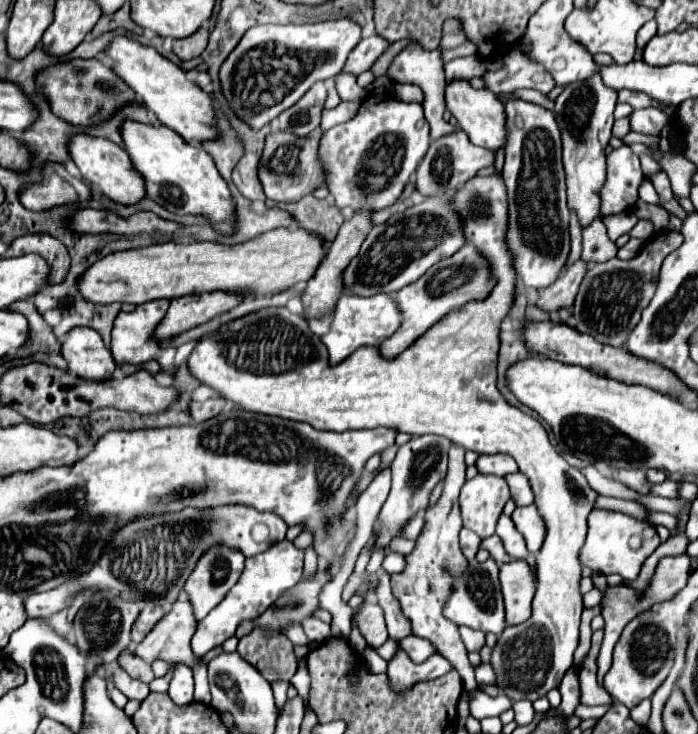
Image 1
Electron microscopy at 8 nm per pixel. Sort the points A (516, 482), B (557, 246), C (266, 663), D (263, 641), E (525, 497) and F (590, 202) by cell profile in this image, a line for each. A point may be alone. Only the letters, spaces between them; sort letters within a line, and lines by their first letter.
A E
B
C D
F

